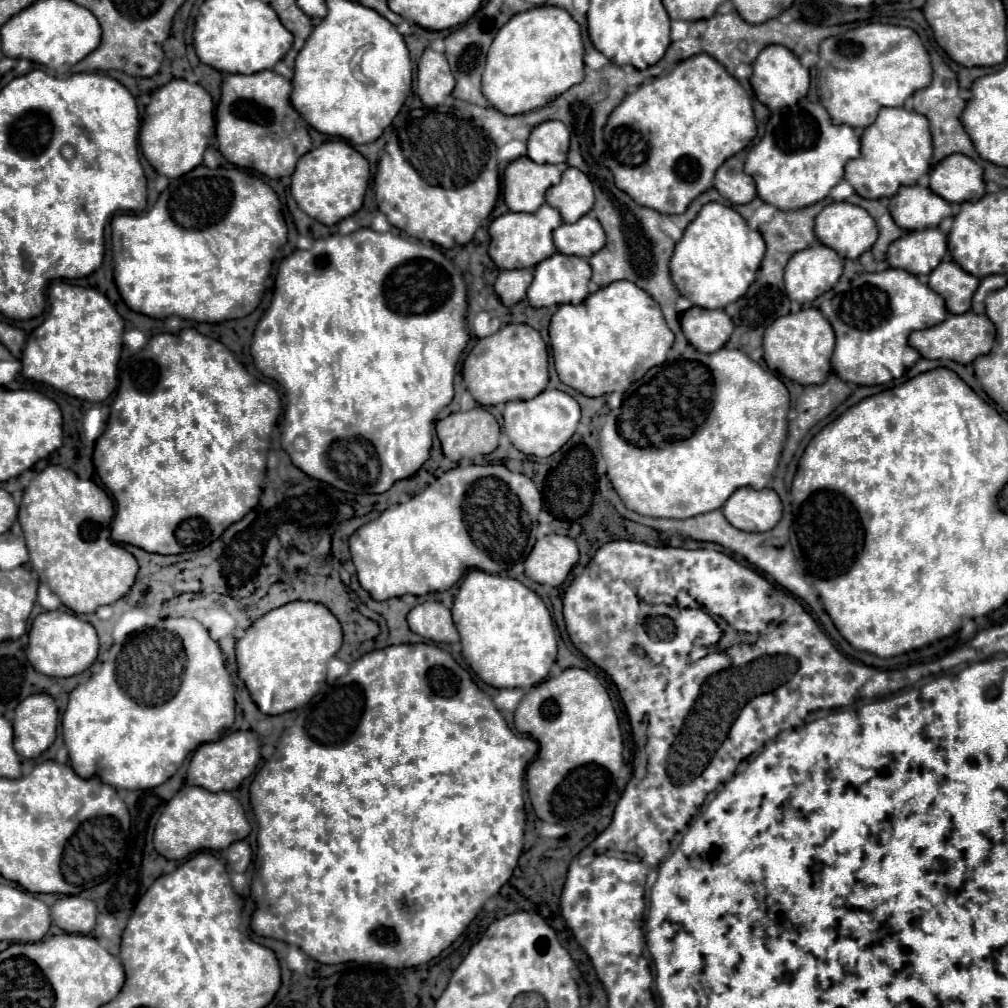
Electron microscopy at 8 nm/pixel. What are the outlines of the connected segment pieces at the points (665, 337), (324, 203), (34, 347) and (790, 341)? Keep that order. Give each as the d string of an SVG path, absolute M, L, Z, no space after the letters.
M624 280L600 288L580 304L562 304L550 320L549 337L554 368L560 380L584 396L594 398L612 392L626 392L632 382L640 380L650 368L660 366L666 360L674 342L674 334L666 326L658 302L634 282Z
M328 140L300 158L292 174L292 198L298 208L310 218L334 226L340 220L356 214L362 208L362 200L370 180L368 160L344 140Z
M63 280L50 286L48 302L48 318L32 332L22 352L22 374L80 400L106 400L116 390L118 382L116 368L124 334L122 316L98 290L74 286Z
M802 308L796 314L786 314L786 316L774 320L774 324L770 324L768 330L764 332L764 360L766 360L768 368L778 372L780 376L786 376L798 384L804 384L804 386L806 384L822 384L826 380L826 376L830 374L832 350L834 350L832 326L818 308Z

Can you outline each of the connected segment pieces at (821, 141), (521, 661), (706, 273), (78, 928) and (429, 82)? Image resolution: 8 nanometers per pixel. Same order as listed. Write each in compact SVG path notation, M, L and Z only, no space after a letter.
M802 98L798 106L774 112L764 138L750 148L746 174L754 178L758 198L778 210L796 210L816 204L844 178L848 160L860 156L860 140L848 124L834 124L820 102Z
M470 570L460 584L458 596L454 598L452 618L460 632L462 656L476 676L494 688L532 688L550 674L550 668L556 662L556 632L550 612L540 596L514 578Z
M708 202L676 244L670 260L670 274L680 294L694 306L722 310L748 292L764 258L764 250L766 244L760 232L748 228L746 220L736 210L718 202Z
M66 896L52 906L52 920L68 934L90 934L96 926L96 904L80 896Z
M426 48L418 62L416 82L418 82L416 92L424 106L426 108L440 106L454 90L454 78L444 54Z

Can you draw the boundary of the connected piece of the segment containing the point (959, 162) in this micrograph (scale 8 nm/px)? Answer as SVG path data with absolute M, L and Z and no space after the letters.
M950 154L932 170L930 188L948 202L976 202L986 194L984 170L964 154Z

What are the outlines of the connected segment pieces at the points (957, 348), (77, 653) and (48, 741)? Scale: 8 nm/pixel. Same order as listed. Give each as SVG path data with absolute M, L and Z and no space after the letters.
M950 314L944 322L926 328L926 330L918 330L910 334L910 346L916 348L924 358L930 360L938 360L938 358L948 358L948 360L956 360L960 364L972 364L978 356L988 354L992 350L994 344L994 336L996 336L996 328L992 326L990 318L986 314Z
M54 610L54 612L42 612L34 618L30 626L30 642L26 658L32 664L32 668L40 674L54 676L54 678L68 678L76 676L92 666L92 662L98 656L98 636L90 622L78 620L72 612Z
M32 694L16 706L14 748L22 758L38 758L56 740L58 708L48 694Z

